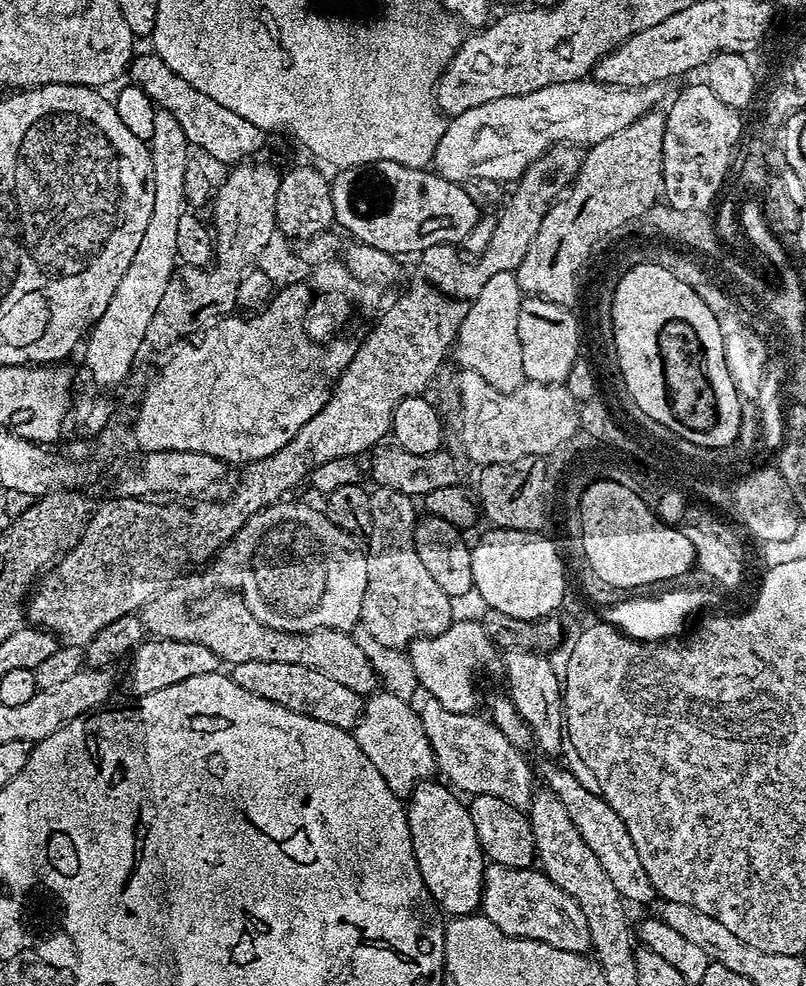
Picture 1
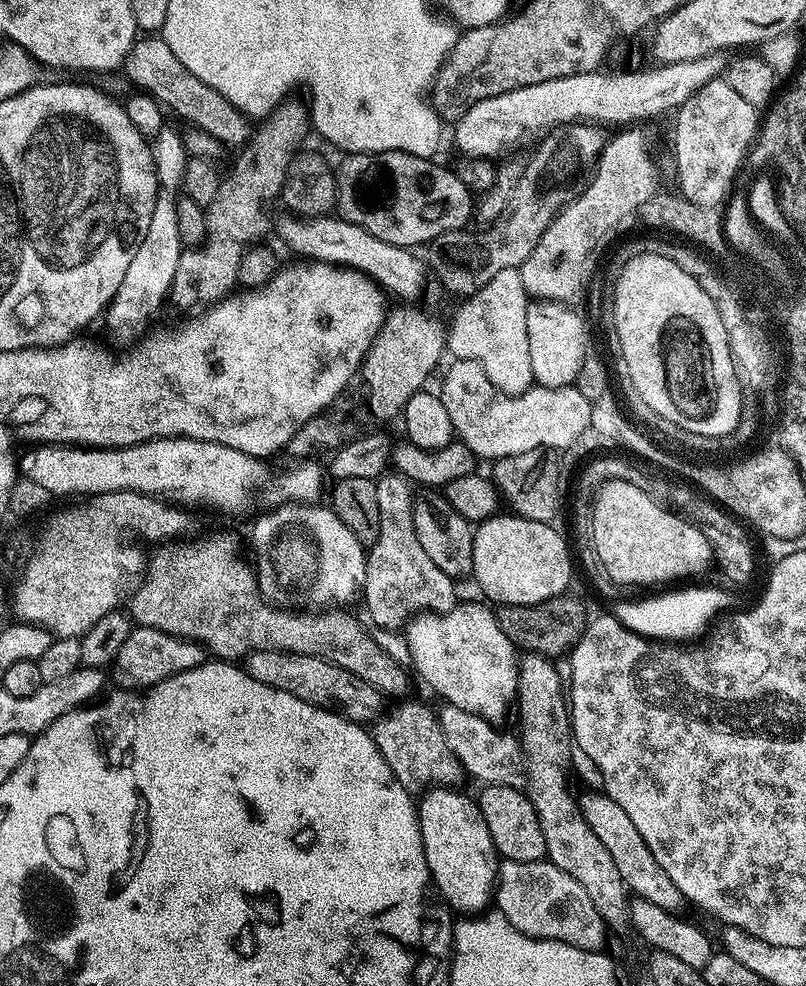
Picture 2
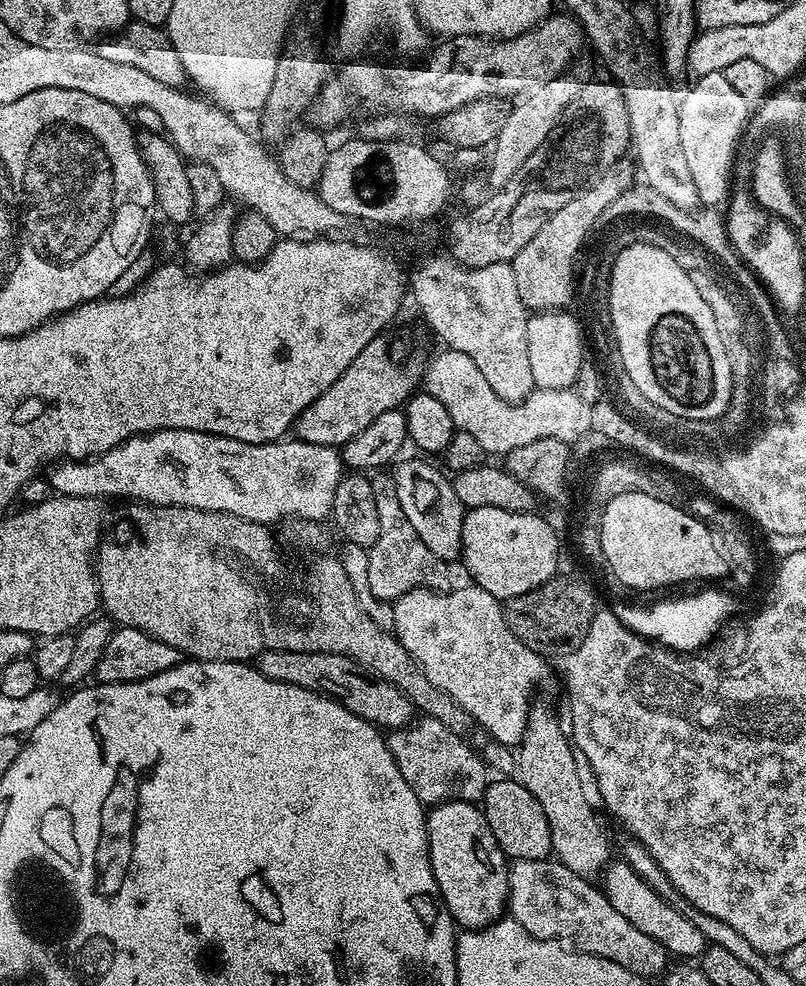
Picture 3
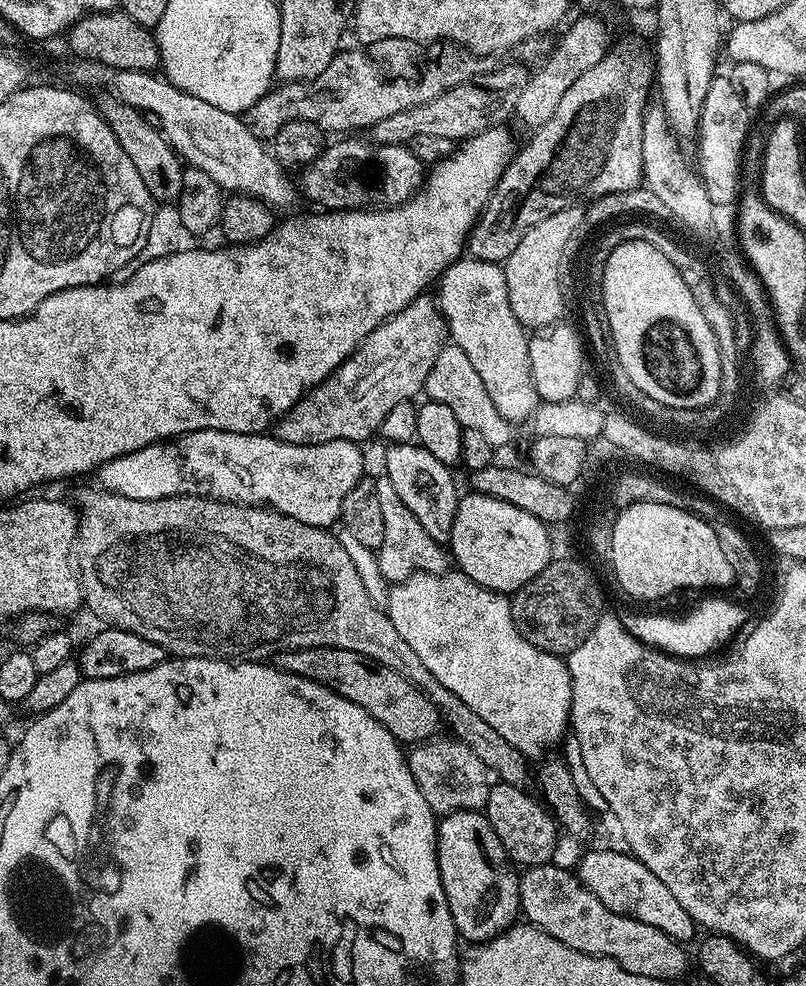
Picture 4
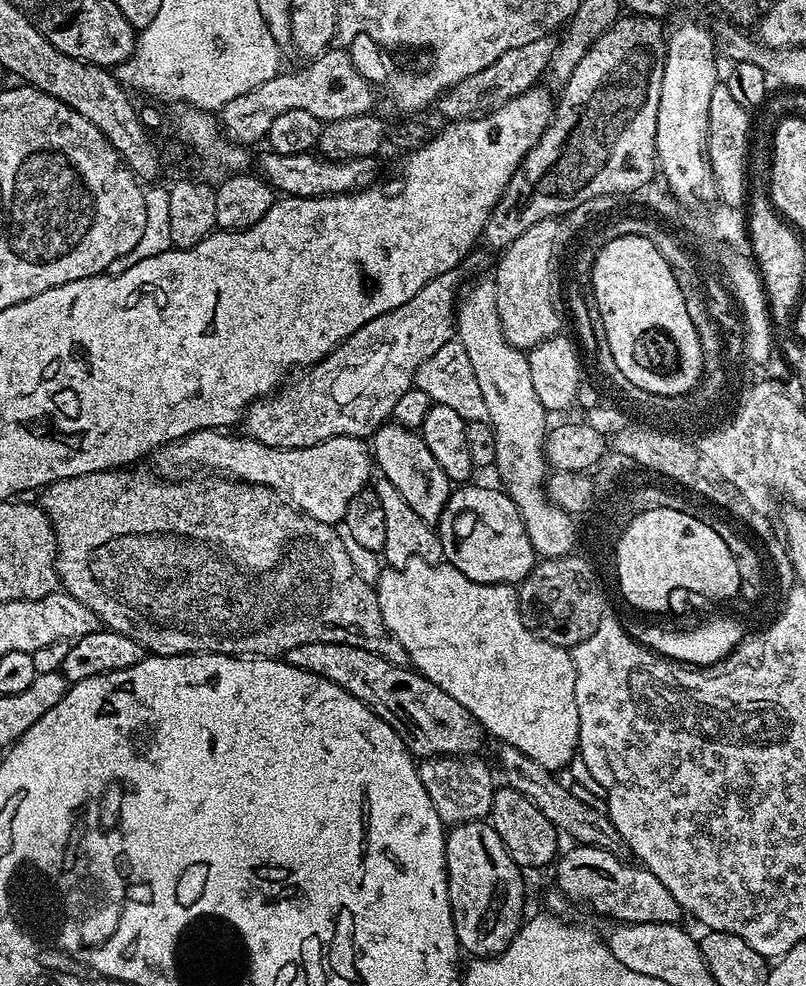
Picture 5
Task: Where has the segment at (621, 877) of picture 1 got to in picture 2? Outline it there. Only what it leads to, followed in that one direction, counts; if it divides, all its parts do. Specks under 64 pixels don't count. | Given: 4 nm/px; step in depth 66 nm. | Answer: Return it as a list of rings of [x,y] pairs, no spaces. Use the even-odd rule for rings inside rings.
[[[603,791],[588,792],[579,797],[580,809],[582,810],[587,824],[590,826],[599,841],[610,851],[619,876],[622,877],[625,887],[636,896],[644,897],[654,906],[659,906],[667,912],[681,913],[687,907],[687,900],[678,886],[671,881],[658,860],[654,858],[650,848],[642,839],[642,834],[635,829],[634,822],[626,815],[626,810],[614,802],[614,798],[604,795]]]

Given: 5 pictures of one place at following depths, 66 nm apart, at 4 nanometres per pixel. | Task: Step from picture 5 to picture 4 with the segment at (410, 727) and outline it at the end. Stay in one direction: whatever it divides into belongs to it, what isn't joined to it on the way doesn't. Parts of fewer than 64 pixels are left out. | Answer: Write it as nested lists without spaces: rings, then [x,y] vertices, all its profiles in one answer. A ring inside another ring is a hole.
[[[310,648],[290,649],[288,652],[277,652],[274,657],[275,667],[290,674],[298,674],[302,678],[310,678],[354,702],[354,706],[362,706],[366,714],[370,714],[401,745],[415,746],[421,742],[427,742],[437,735],[442,719],[440,712],[435,708],[431,698],[416,688],[406,678],[402,678],[394,670],[377,664],[374,660],[368,660],[362,654],[354,650],[342,650],[341,648]]]

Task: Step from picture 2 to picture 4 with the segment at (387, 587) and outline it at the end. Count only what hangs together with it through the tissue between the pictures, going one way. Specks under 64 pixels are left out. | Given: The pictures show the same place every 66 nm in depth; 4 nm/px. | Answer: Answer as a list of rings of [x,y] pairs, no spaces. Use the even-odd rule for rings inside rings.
[[[383,474],[377,476],[374,483],[378,503],[382,506],[383,519],[382,546],[375,549],[374,552],[377,570],[388,579],[389,585],[400,584],[416,572],[444,575],[450,568],[449,553],[441,544],[434,542],[434,538],[430,538],[430,534],[426,534],[426,530],[418,522],[418,518],[414,518],[414,514],[410,514],[406,502],[402,502],[402,498],[398,498],[398,493],[394,490],[394,482],[390,482],[390,478]]]

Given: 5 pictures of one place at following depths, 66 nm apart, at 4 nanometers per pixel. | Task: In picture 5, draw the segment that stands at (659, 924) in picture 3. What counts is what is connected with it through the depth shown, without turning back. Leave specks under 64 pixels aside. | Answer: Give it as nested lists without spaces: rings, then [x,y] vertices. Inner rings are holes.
[[[572,846],[568,853],[555,861],[555,887],[569,901],[589,904],[596,912],[609,916],[612,922],[626,924],[680,924],[682,909],[680,903],[643,866],[631,868],[621,857],[610,854],[605,848]]]

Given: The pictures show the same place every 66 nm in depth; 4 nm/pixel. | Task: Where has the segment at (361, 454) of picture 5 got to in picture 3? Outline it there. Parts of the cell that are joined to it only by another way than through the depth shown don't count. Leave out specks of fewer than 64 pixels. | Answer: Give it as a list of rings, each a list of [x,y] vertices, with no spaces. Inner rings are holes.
[[[167,428],[161,432],[150,432],[146,436],[135,436],[119,444],[116,448],[111,448],[109,452],[104,452],[100,456],[93,456],[89,460],[74,461],[64,459],[53,465],[49,471],[52,490],[57,495],[68,497],[94,497],[96,499],[104,496],[129,496],[132,502],[143,502],[148,506],[157,508],[197,508],[198,510],[210,510],[211,512],[228,512],[232,516],[237,516],[243,520],[249,520],[255,524],[272,526],[279,516],[297,516],[300,522],[324,522],[331,517],[334,506],[334,492],[338,490],[340,480],[346,475],[346,465],[341,453],[335,447],[327,448],[321,444],[305,444],[303,440],[295,438],[285,438],[278,440],[274,444],[247,444],[238,442],[234,438],[225,436],[215,436],[205,432],[195,432],[194,430],[182,430],[181,428]]]

